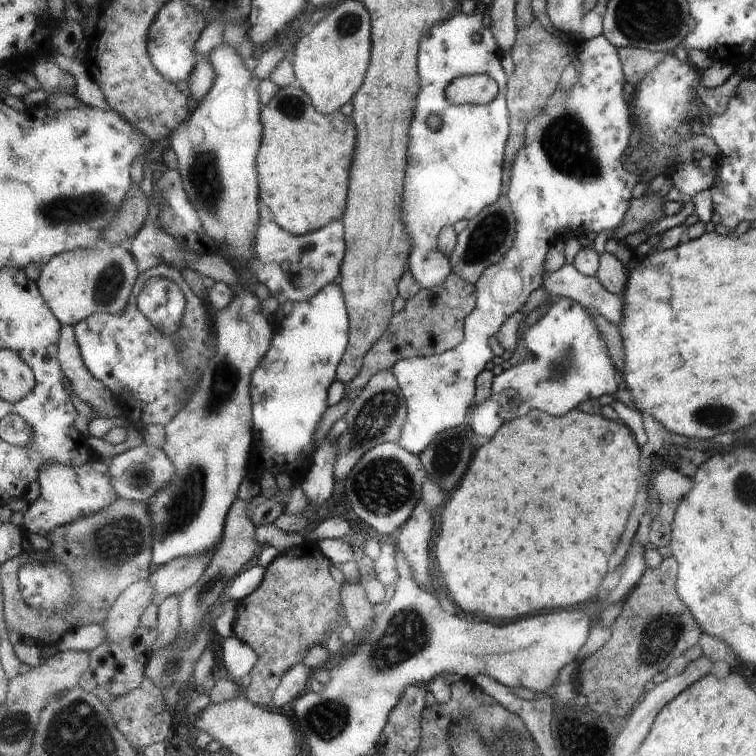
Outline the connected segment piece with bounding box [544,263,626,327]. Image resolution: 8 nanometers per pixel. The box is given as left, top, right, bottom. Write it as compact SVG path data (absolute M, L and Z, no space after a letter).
M567 263L563 268L547 275L544 287L552 298L572 298L588 310L599 312L615 326L622 325L626 298L607 290L596 276L584 275L574 263Z

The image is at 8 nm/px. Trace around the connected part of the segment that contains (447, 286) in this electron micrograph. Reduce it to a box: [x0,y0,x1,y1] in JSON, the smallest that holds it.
[347,271,476,400]

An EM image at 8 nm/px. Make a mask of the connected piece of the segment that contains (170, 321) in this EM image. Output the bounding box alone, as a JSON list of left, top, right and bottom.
[139,286,185,334]

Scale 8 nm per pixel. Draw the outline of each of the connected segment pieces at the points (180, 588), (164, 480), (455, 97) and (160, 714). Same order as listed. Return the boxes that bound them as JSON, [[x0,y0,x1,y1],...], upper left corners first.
[[147,552,214,603],[109,445,177,503],[446,75,500,105],[107,674,173,751]]

